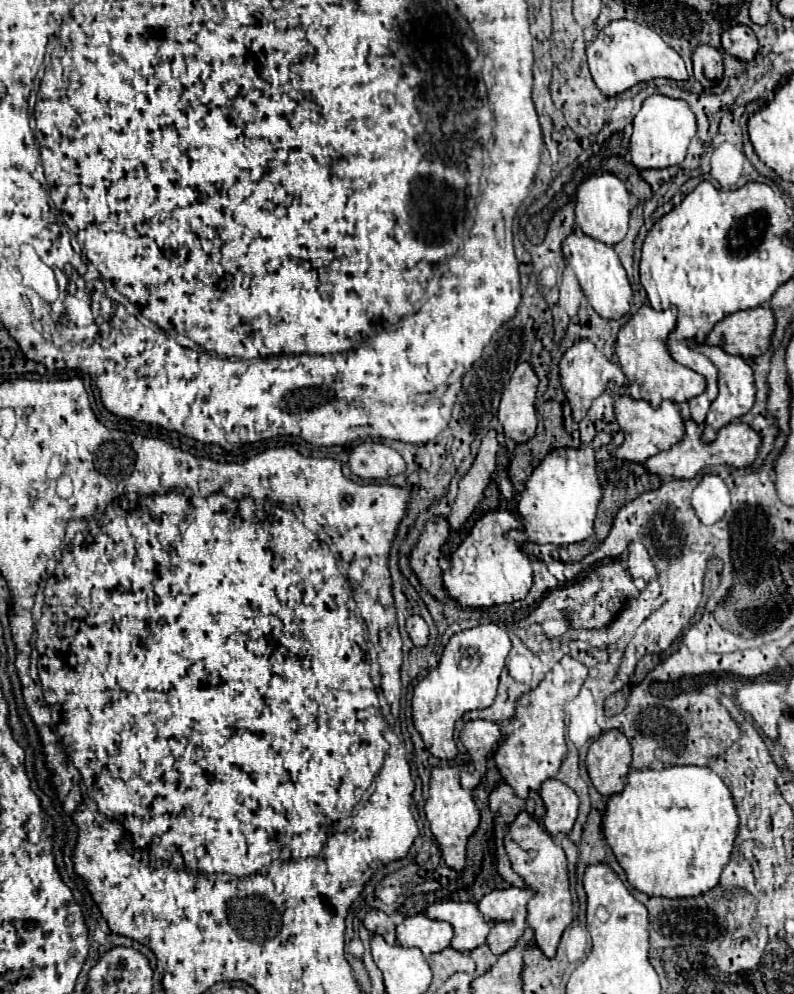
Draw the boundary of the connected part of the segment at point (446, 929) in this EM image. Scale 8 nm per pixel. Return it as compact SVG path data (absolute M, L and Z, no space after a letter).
M424 913L406 917L396 927L396 937L402 947L418 947L426 957L442 951L450 945L454 931L452 925L440 923L436 919L426 917Z

